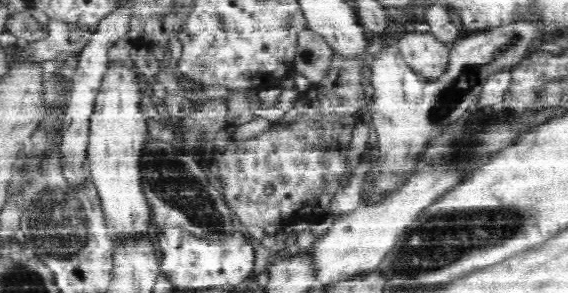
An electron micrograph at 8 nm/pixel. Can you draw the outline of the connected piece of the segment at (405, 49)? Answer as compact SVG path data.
M424 27L408 29L398 39L396 46L404 63L412 68L412 71L427 80L437 80L442 77L449 68L450 45L440 42L430 31Z

